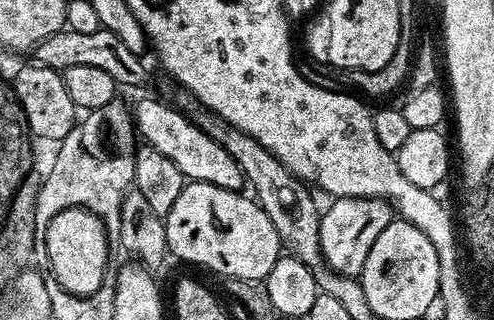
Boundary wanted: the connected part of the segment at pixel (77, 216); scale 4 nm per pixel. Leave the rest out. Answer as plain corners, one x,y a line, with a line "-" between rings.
82,207
57,213
48,224
46,245
49,268
64,290
85,297
99,289
107,263
108,244
105,226
98,215

